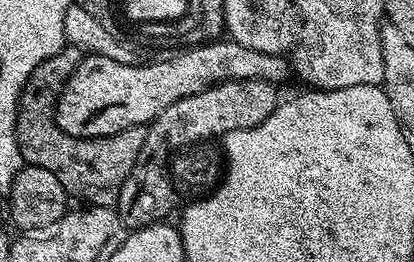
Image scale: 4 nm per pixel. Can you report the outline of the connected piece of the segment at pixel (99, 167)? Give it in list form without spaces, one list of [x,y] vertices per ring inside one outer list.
[[[75,47],[60,49],[50,59],[34,67],[34,75],[26,83],[20,96],[16,138],[25,162],[46,167],[62,183],[69,198],[89,206],[115,206],[120,192],[148,138],[145,126],[135,125],[109,137],[75,137],[66,135],[56,125],[56,98],[60,96],[68,77],[82,59],[81,50]]]

